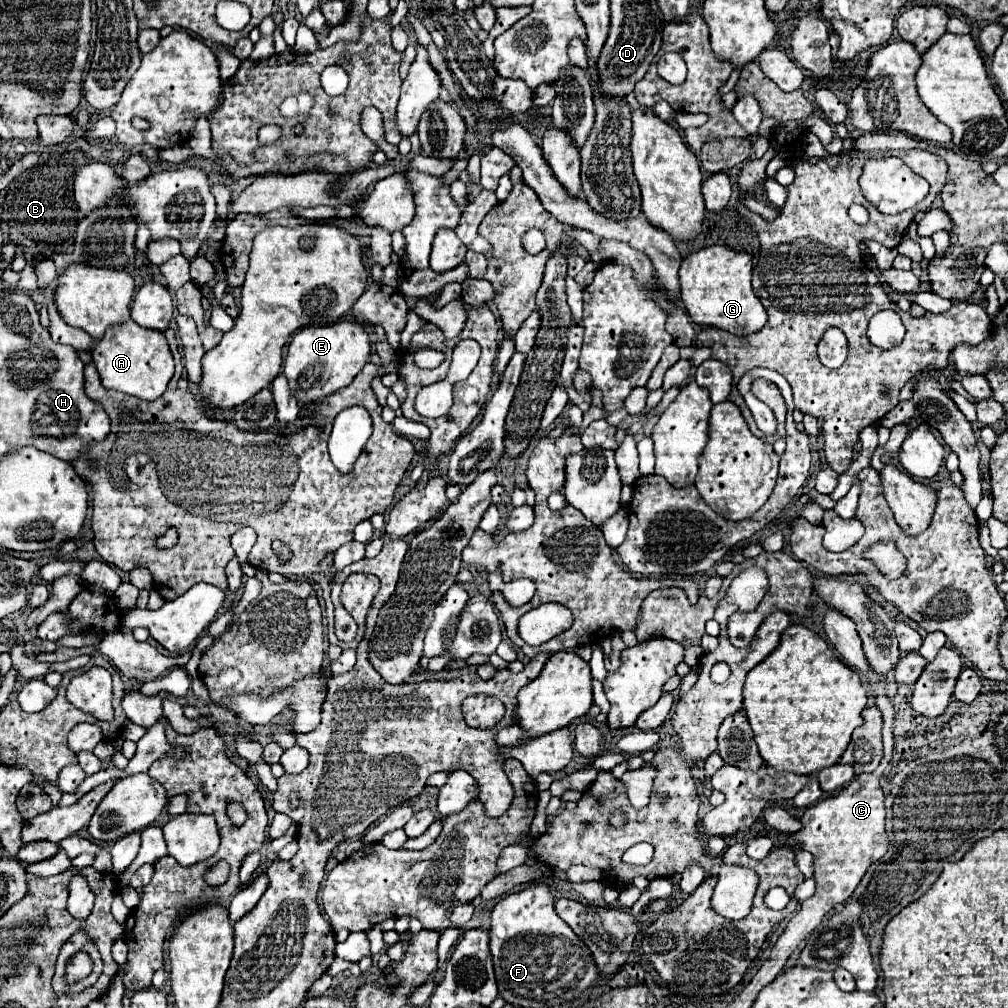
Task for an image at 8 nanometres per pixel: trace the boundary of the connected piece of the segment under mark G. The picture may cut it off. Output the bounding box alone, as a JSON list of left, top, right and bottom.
[680,246,768,336]

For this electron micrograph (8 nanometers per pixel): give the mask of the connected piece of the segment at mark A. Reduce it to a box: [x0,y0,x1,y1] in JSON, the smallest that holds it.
[92,320,174,400]

